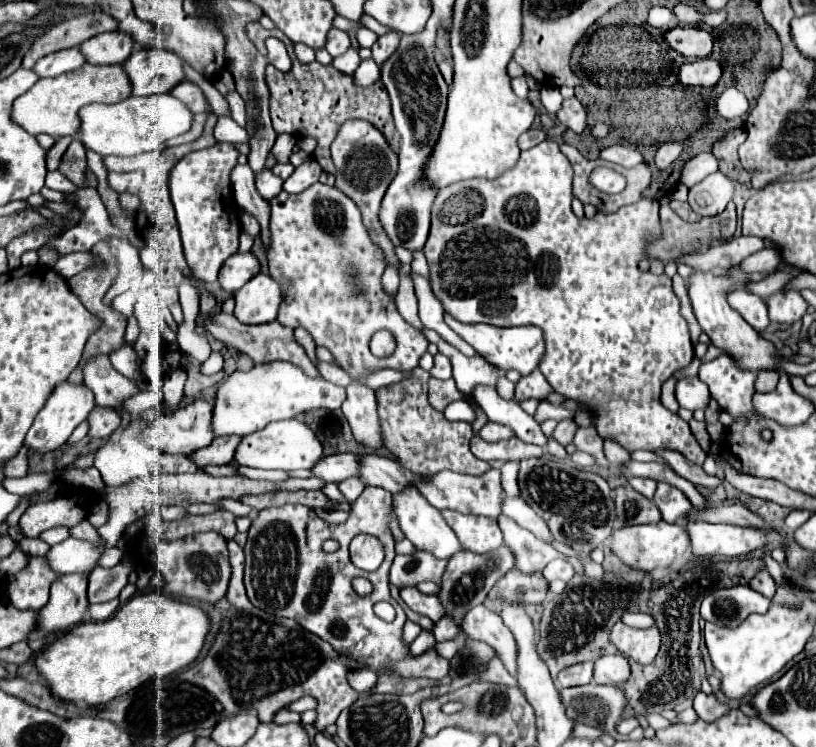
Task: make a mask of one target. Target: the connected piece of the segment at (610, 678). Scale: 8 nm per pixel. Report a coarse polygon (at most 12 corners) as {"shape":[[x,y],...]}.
{"shape":[[623,655],[595,661],[595,683],[621,685],[629,677]]}

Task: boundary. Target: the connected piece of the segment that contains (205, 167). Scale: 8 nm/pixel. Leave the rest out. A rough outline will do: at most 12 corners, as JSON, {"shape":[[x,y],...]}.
{"shape":[[231,143],[185,155],[169,189],[191,275],[237,253]]}

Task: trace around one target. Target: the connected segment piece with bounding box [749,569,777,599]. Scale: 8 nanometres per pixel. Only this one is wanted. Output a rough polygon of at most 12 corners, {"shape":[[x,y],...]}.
{"shape":[[767,569],[751,579],[751,589],[763,593],[769,599],[775,595],[773,577]]}

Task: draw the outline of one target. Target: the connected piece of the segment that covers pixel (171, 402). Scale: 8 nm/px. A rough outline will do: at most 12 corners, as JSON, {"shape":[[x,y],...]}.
{"shape":[[173,369],[165,377],[165,403],[179,407],[187,373]]}

